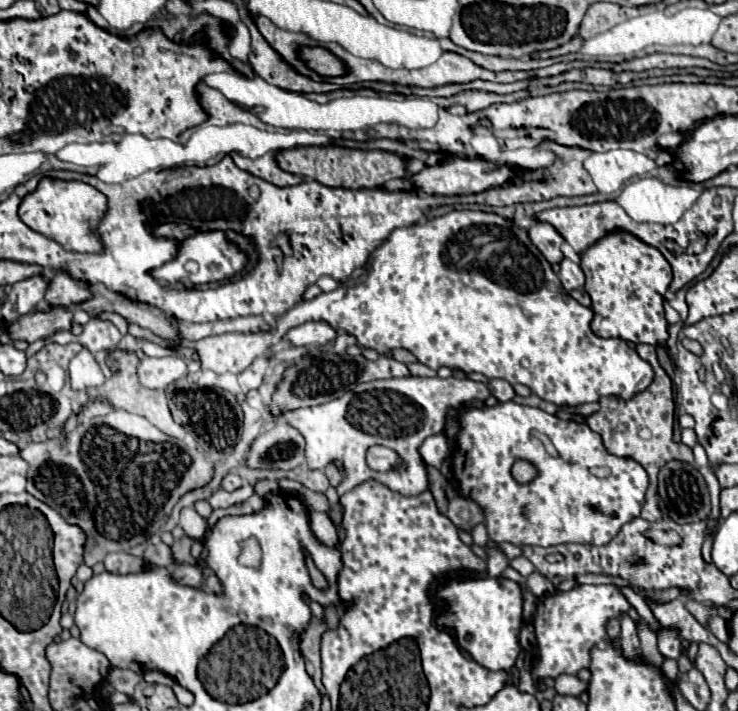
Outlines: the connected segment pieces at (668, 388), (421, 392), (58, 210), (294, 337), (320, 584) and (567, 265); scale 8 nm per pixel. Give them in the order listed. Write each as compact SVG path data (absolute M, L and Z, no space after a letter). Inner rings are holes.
M637 344L637 354L641 354L641 358L645 358L653 366L655 378L653 378L651 386L645 392L633 396L631 400L621 400L621 398L613 398L613 396L601 398L599 400L599 410L589 414L589 416L583 416L583 418L591 426L591 430L595 430L603 436L603 442L605 442L605 446L611 454L633 458L633 460L641 462L641 466L647 470L649 490L647 490L645 506L641 510L641 518L645 518L649 522L655 522L655 520L665 518L663 512L659 510L659 494L657 494L657 474L659 474L659 470L669 460L679 460L693 464L694 454L689 446L673 442L674 411L676 408L673 384L671 384L669 376L665 374L665 370L661 368L661 364L657 362L655 346ZM643 426L651 432L651 436L643 436L643 432L639 432L639 428L643 428Z
M407 376L361 384L341 398L335 398L317 408L291 410L289 414L283 414L283 418L305 436L305 456L309 468L325 468L329 462L343 464L345 480L341 494L353 490L367 480L375 480L403 496L417 496L427 490L427 466L419 454L419 446L423 444L423 440L445 428L447 412L455 408L455 404L487 398L487 386L469 378L457 380L451 376L443 380ZM375 444L393 448L403 458L403 464L395 472L371 470L365 462L365 452Z
M41 178L37 188L29 192L19 204L19 218L35 232L55 240L67 252L99 254L103 252L103 242L97 234L97 226L107 212L107 196L97 188L77 182L77 180L57 180Z
M305 322L295 326L287 332L287 338L293 346L311 346L311 344L325 344L335 340L337 330L331 328L327 322Z
M305 552L305 561L311 576L313 585L318 589L328 588L328 582L325 579L324 575L313 565L313 561L307 552Z
M563 258L561 260L561 270L559 270L559 278L561 278L561 284L567 292L575 290L575 288L583 288L585 284L585 274L581 270L579 264Z

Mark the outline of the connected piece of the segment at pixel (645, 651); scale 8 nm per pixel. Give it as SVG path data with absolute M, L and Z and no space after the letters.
M639 618L639 626L637 626L637 634L639 634L639 640L641 640L641 654L645 658L645 662L653 664L655 668L661 670L661 662L663 662L663 656L659 654L657 650L657 636L655 632L651 630L651 626Z

